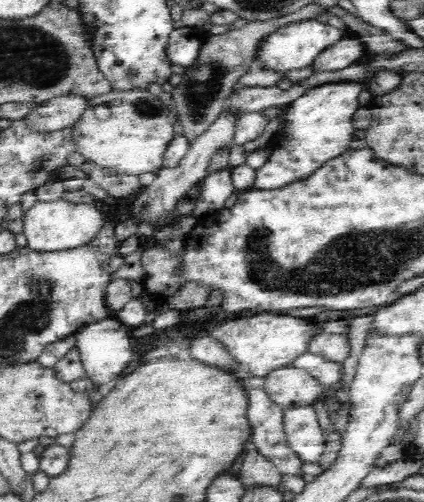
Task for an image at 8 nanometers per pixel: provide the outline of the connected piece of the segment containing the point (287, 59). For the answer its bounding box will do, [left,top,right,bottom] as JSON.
[257,19,345,72]

